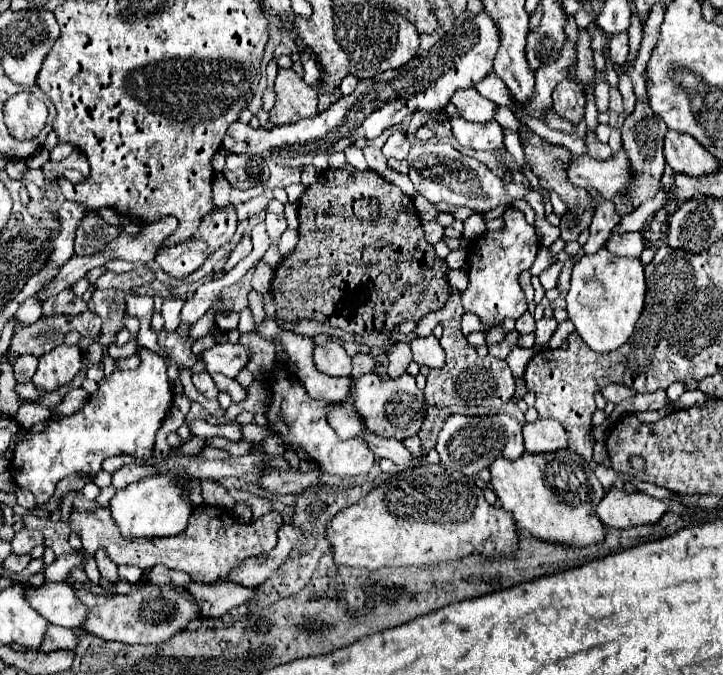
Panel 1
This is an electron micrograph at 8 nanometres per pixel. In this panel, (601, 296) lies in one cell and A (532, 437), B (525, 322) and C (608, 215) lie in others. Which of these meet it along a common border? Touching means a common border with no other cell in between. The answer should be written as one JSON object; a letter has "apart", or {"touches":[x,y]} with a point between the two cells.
{"A":"apart","B":"apart","C":{"touches":[593,252]}}

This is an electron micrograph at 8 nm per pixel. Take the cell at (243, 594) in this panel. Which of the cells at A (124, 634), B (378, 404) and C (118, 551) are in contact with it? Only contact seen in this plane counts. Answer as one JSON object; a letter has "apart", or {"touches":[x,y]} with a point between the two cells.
{"A":{"touches":[194,601]},"B":"apart","C":{"touches":[204,583]}}

